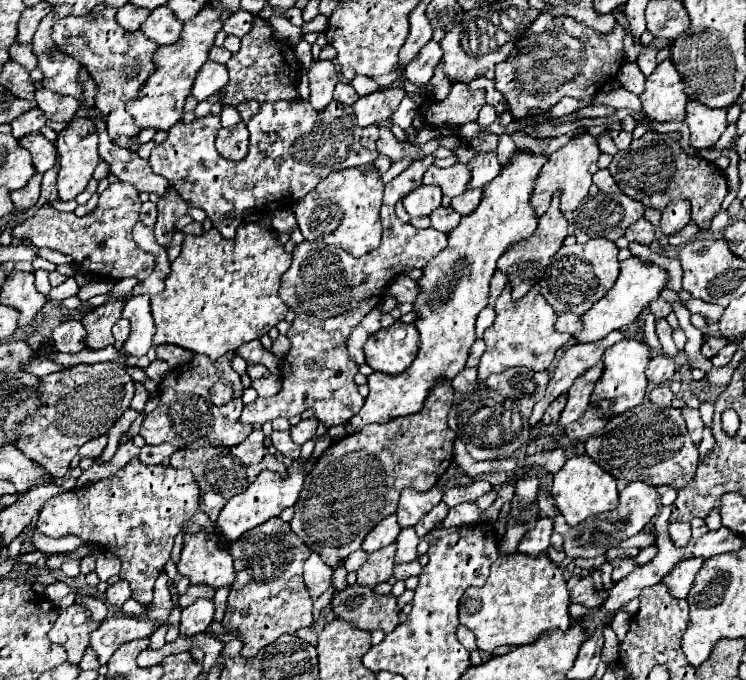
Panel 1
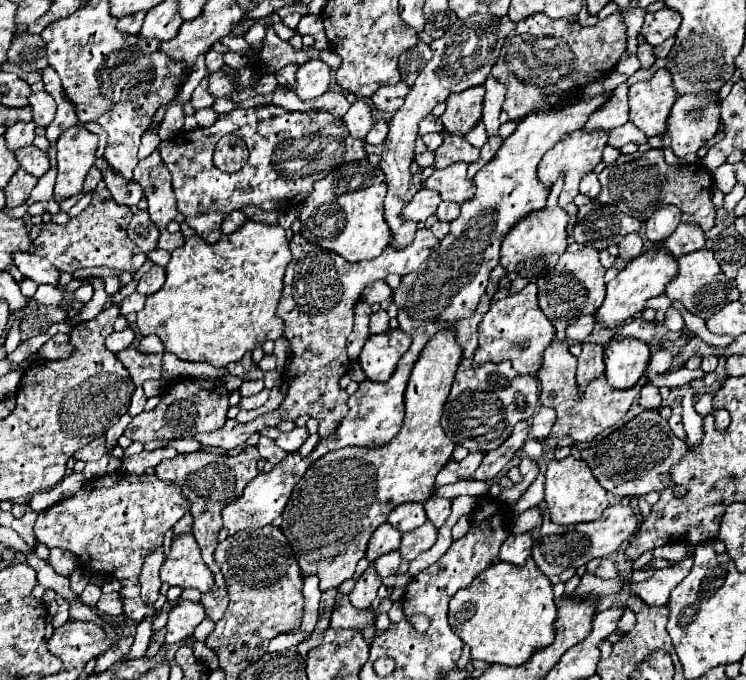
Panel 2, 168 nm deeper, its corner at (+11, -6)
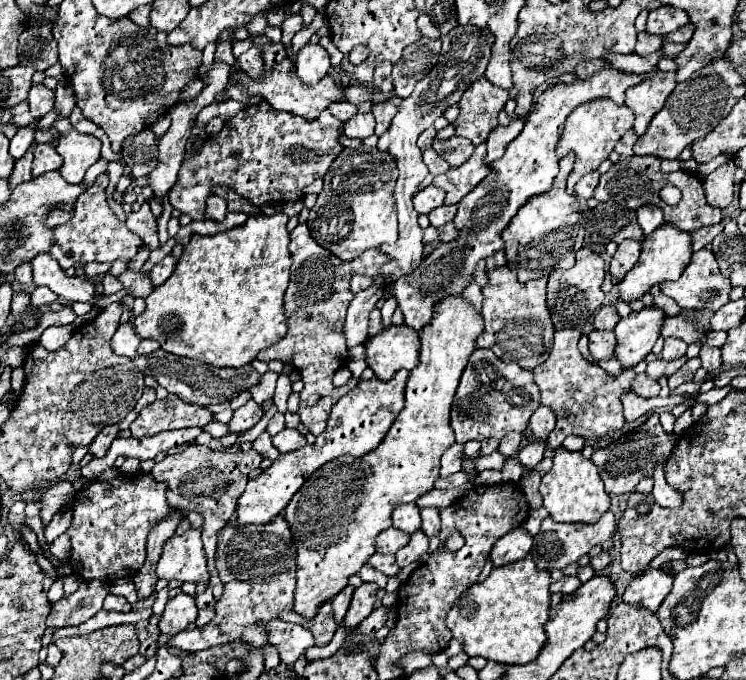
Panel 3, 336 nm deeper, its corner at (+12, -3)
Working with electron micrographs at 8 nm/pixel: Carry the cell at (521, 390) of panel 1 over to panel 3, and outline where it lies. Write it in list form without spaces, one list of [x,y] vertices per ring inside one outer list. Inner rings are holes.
[[[474,349],[470,361],[462,373],[460,387],[452,405],[452,429],[456,431],[456,441],[482,441],[482,439],[502,439],[510,431],[526,431],[530,415],[540,407],[540,391],[534,383],[534,375],[522,369],[518,363],[504,363],[488,349]]]

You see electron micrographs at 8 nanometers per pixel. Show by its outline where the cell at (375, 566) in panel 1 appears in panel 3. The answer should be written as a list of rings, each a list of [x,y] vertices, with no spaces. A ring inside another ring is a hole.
[[[362,583],[354,591],[352,603],[350,603],[348,613],[344,617],[344,623],[342,623],[348,633],[352,633],[372,613],[374,603],[376,603],[376,591],[378,591],[376,583]]]

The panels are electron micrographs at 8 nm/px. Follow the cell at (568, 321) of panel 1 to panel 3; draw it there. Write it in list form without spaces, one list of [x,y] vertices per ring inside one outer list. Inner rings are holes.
[[[604,305],[596,315],[594,315],[594,329],[614,329],[616,323],[620,321],[620,315],[614,305]]]

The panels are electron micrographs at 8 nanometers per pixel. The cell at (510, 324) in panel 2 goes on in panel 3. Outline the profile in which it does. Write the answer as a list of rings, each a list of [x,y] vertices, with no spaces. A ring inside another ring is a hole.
[[[506,265],[488,271],[488,283],[482,287],[482,315],[486,325],[476,341],[478,347],[492,349],[498,359],[516,361],[524,369],[534,369],[544,363],[554,339],[554,325],[546,307],[546,283],[548,277],[520,283],[516,273]]]

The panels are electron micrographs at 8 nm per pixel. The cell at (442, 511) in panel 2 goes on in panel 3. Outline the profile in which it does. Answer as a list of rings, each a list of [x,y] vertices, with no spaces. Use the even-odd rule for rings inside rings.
[[[434,507],[422,509],[422,531],[428,537],[434,537],[434,535],[440,533],[440,515],[438,515],[438,509],[434,509]]]

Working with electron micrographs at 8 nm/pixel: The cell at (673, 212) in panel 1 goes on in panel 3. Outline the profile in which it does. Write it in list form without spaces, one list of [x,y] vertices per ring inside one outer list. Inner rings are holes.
[[[644,205],[636,211],[636,215],[638,215],[638,225],[644,229],[644,235],[650,235],[654,229],[658,229],[664,223],[664,215],[660,207]]]

